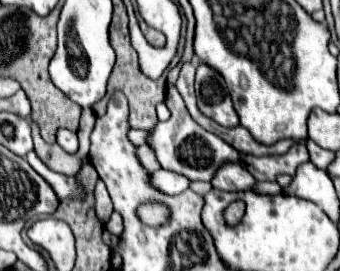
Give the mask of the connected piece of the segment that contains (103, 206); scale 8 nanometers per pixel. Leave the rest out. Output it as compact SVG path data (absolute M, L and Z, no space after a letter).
M98 180L94 196L96 196L96 214L98 214L98 218L102 218L102 222L108 222L108 218L112 214L112 200L110 200L110 194L108 194L102 180Z

